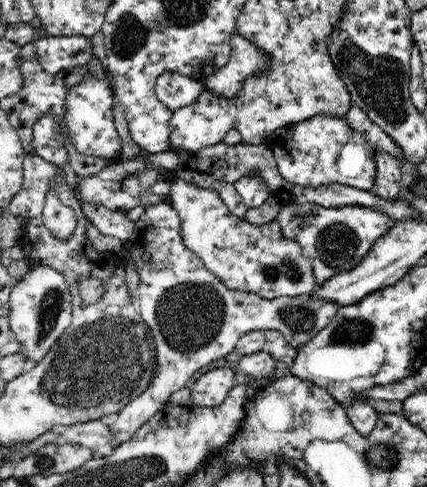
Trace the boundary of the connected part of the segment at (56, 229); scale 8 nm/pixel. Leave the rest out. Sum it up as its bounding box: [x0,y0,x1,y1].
[42,187,77,240]

